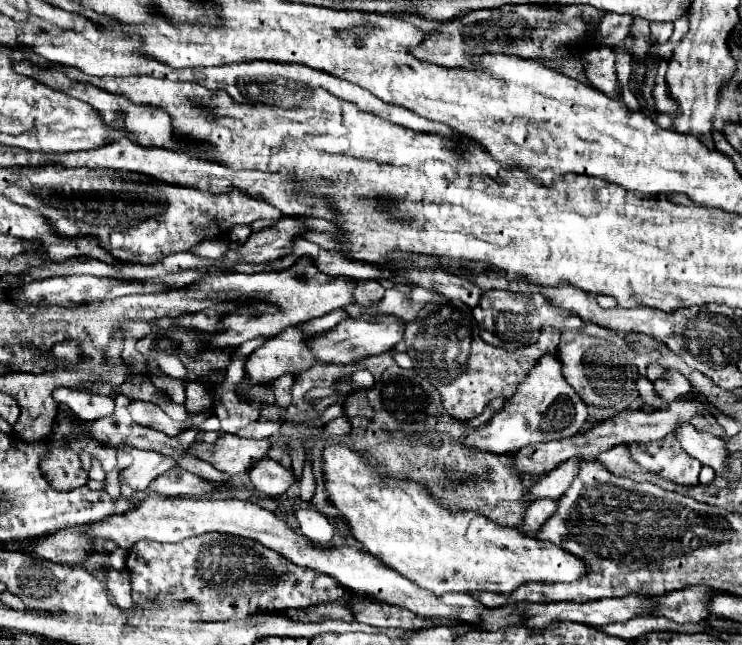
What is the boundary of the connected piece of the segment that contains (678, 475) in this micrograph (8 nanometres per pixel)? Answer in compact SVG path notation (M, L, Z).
M667 434L663 440L657 442L641 442L629 444L631 458L649 472L659 474L663 480L669 480L679 486L697 486L697 462L685 454L679 446L675 434Z

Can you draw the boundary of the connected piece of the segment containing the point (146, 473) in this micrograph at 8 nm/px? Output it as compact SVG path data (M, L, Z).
M135 450L135 462L123 470L123 476L119 476L121 482L127 482L133 490L141 492L147 490L149 482L167 472L169 468L175 466L175 458L165 456L161 452L143 452L143 450Z

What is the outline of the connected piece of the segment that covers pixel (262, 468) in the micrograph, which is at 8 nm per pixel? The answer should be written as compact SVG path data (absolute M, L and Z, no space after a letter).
M261 458L257 460L249 470L247 470L249 480L253 482L257 492L269 494L269 496L279 496L287 492L287 488L295 482L293 470L281 466L279 462L271 458Z

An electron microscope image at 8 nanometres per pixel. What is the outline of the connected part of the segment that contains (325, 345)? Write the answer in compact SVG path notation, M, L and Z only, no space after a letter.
M381 316L381 318L375 318L373 322L343 320L341 324L331 328L329 332L315 336L311 340L311 348L313 348L315 358L319 362L347 364L347 362L355 362L355 360L361 360L361 358L367 358L367 356L373 356L373 354L387 352L401 340L403 340L403 324L395 316Z

